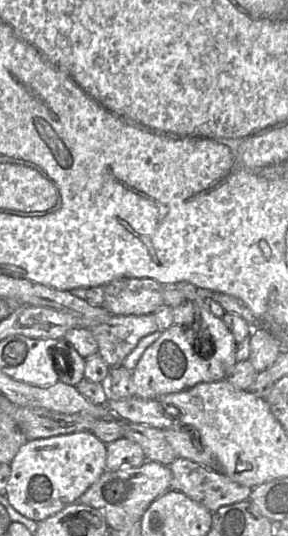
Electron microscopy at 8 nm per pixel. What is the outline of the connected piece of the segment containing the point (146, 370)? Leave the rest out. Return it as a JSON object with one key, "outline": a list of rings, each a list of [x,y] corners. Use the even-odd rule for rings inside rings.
{"outline":[[[178,282],[171,286],[196,304],[196,324],[173,324],[144,351],[132,371],[134,397],[159,400],[161,396],[187,390],[201,382],[221,381],[229,368],[237,363],[237,343],[233,334],[221,318],[202,307],[202,300],[197,296],[198,287],[190,282]]]}

